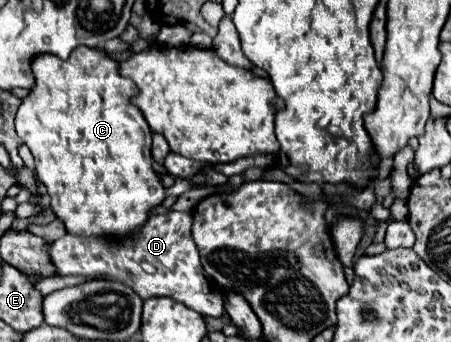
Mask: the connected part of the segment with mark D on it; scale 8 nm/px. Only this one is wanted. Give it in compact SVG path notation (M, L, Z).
M164 212L154 214L144 224L144 228L126 240L106 240L106 238L78 238L66 234L56 240L56 252L52 254L54 266L60 276L106 276L114 282L130 286L142 300L152 296L168 296L184 302L188 308L200 312L202 316L222 318L224 302L222 290L206 276L196 244L190 234L192 216L188 212Z

